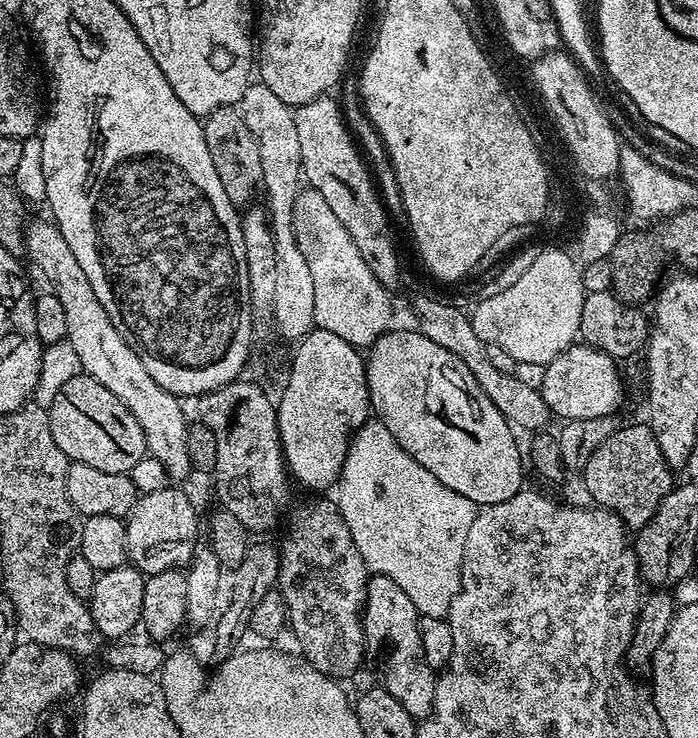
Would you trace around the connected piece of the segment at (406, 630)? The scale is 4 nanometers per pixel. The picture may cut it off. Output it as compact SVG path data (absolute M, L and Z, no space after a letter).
M373 575L368 582L364 595L364 646L367 659L372 660L372 668L376 671L379 687L384 688L402 704L406 714L413 718L423 718L432 713L434 690L436 689L437 673L424 661L422 654L422 634L420 633L421 615L416 611L414 602L410 602L410 594L402 590L396 582L385 576Z

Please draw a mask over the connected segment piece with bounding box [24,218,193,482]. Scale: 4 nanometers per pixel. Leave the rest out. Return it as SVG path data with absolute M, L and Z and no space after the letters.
M48 218L36 220L33 224L31 221L24 230L24 251L27 259L32 259L33 266L52 283L49 284L51 291L55 292L58 302L62 302L62 311L66 314L66 330L68 331L66 343L74 346L74 354L78 354L81 369L98 382L102 382L102 386L106 386L106 390L110 390L110 394L114 394L114 398L118 398L118 402L122 402L122 406L126 406L126 410L130 410L130 414L138 418L138 426L142 426L142 434L146 438L147 455L158 458L158 462L166 466L169 477L173 481L185 481L189 473L193 471L193 467L190 456L186 454L186 434L189 421L184 420L184 408L180 405L183 403L166 390L162 390L162 386L158 386L158 382L154 382L154 378L146 374L146 366L142 366L136 351L124 341L122 334L118 334L102 302L98 302L98 294L94 294L94 286L90 286L86 274L82 271L82 266L78 266L78 258L74 258L74 250L66 246L66 238L62 238L60 227Z

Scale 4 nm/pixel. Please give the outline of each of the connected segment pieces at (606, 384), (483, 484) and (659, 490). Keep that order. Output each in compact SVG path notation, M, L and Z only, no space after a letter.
M573 342L547 365L546 379L538 391L553 417L560 416L561 421L581 420L612 416L615 413L615 408L624 396L624 384L616 369L619 368L617 361L611 356L583 342Z
M389 330L379 336L367 349L366 371L368 374L368 403L375 419L384 424L386 430L390 430L390 434L394 434L398 446L402 446L402 450L406 450L406 454L410 454L410 458L414 458L414 462L418 462L418 466L430 470L430 474L434 474L434 478L438 478L438 482L442 482L442 486L450 486L450 490L454 490L454 494L462 494L462 498L470 498L470 502L474 502L478 506L506 502L506 498L514 498L514 494L518 494L520 489L525 487L526 464L523 459L520 461L520 448L516 445L517 433L505 416L500 413L498 406L494 406L494 402L490 402L490 398L486 398L482 386L478 386L474 374L470 374L470 370L466 370L466 362L462 362L462 358L450 354L450 350L442 350L442 346L438 346L438 342L430 342L430 338L426 338L419 330L413 330L413 332Z
M647 423L632 424L629 428L617 427L616 432L610 434L610 438L606 438L606 442L602 442L602 446L594 450L594 454L590 454L590 462L586 462L582 473L584 488L592 499L589 501L597 508L605 508L607 512L615 514L625 526L632 530L646 526L646 522L654 518L662 498L674 487L672 476L674 476L673 469L669 468L662 458L662 450L658 450L658 440L654 438L652 429Z

